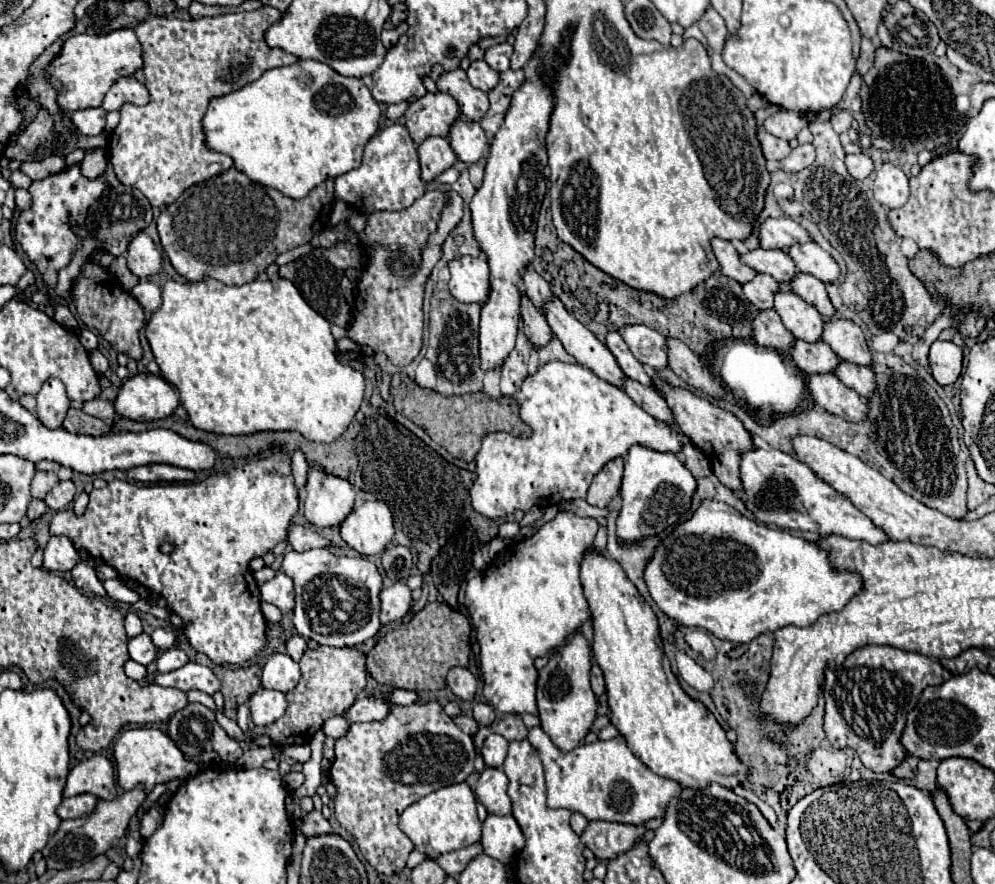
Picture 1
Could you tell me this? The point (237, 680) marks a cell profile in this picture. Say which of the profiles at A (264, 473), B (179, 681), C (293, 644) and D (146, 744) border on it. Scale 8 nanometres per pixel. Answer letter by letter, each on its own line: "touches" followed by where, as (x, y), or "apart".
A: touches (216, 662)
B: touches (212, 671)
C: apart
D: apart

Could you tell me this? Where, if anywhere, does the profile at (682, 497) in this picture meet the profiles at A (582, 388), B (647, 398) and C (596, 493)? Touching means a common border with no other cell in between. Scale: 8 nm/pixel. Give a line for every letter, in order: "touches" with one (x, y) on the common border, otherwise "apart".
A: touches (650, 449)
B: apart
C: touches (622, 476)

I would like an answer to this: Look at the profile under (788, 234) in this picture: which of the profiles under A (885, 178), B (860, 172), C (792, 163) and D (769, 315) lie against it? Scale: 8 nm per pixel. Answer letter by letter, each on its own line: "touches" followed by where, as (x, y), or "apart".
A: apart
B: apart
C: apart
D: apart

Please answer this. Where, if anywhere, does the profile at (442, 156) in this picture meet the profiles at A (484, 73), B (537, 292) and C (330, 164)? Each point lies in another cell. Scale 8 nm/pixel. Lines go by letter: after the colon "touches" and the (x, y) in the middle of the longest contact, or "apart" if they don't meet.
A: apart
B: apart
C: apart

